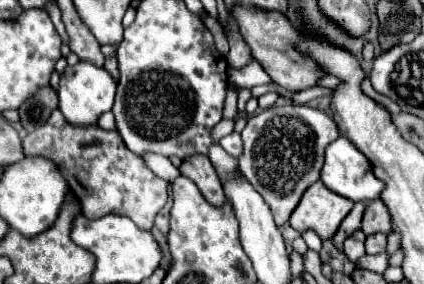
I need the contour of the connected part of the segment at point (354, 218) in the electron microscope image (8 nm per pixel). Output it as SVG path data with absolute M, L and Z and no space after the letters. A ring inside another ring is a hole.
M357 202L357 204L353 206L353 210L349 212L349 216L345 216L345 220L341 222L337 234L333 236L333 244L335 244L339 250L341 250L341 246L343 246L343 240L345 240L351 232L355 232L355 230L361 228L363 210L365 210L365 204L363 204L363 202Z

